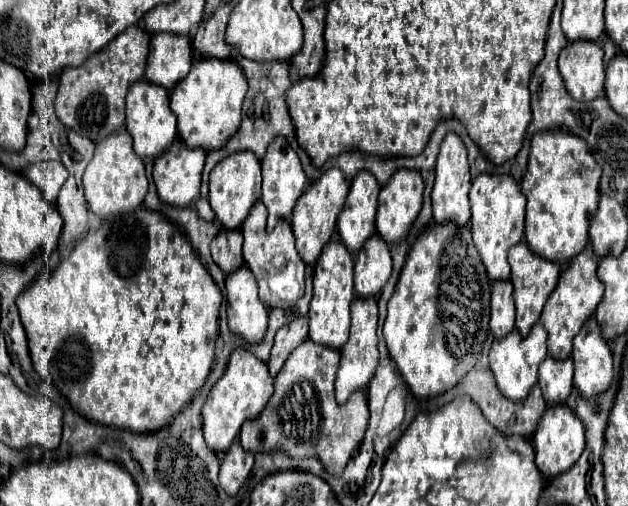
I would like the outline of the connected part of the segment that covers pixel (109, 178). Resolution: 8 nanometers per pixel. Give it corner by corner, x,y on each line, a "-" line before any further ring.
127,130
113,132
111,136
103,138
97,144
95,154
83,174
83,188
85,188
85,200
89,204
89,210
101,218
127,212
127,210
135,210
143,202
145,192
147,192
145,166
141,158
135,154
133,140

